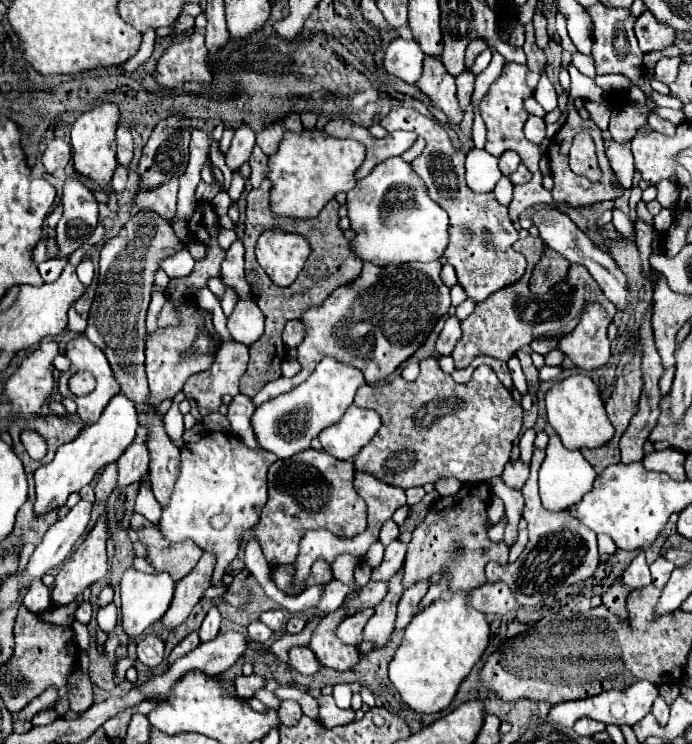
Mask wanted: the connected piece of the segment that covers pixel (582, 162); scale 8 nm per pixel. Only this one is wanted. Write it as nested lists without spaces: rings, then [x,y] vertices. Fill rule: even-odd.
[[[581,132],[573,138],[573,146],[571,146],[571,170],[579,176],[585,176],[591,182],[599,182],[601,168],[597,164],[593,138],[587,132]]]

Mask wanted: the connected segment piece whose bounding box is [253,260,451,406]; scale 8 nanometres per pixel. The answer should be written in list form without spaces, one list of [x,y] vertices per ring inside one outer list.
[[[437,260],[429,264],[413,262],[385,268],[367,262],[355,282],[339,286],[323,306],[313,306],[303,312],[301,322],[305,324],[305,338],[297,346],[297,360],[303,364],[303,370],[289,380],[265,384],[253,396],[255,406],[297,388],[327,356],[361,370],[367,384],[385,380],[401,362],[417,352],[437,320],[449,312],[449,288],[441,282],[439,272],[441,264]]]

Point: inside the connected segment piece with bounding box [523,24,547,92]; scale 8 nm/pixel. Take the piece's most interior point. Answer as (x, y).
(536, 60)

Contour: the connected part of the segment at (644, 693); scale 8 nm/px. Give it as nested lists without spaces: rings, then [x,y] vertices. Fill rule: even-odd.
[[[639,680],[635,682],[633,686],[629,686],[627,690],[623,692],[617,692],[617,690],[609,690],[609,692],[603,692],[603,694],[597,694],[593,698],[585,698],[585,700],[573,700],[573,702],[563,702],[563,704],[557,704],[553,706],[553,710],[549,712],[547,720],[549,722],[555,722],[555,724],[561,724],[561,726],[573,726],[577,718],[583,718],[583,716],[589,716],[597,722],[603,722],[603,724],[615,724],[615,726],[635,726],[643,716],[647,716],[651,712],[651,706],[653,706],[653,700],[659,696],[657,692],[659,688],[647,680]]]

